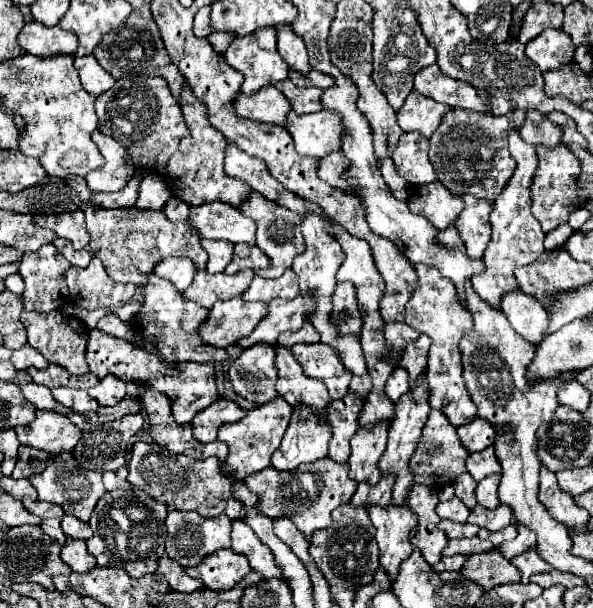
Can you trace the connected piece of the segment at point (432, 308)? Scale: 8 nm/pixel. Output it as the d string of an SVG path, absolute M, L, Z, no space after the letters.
M418 264L416 272L418 272L418 288L414 290L412 298L406 304L406 324L430 336L432 340L428 352L428 386L430 386L428 404L432 408L442 410L454 426L460 426L476 416L476 406L470 400L470 394L462 380L462 370L460 370L462 358L458 348L458 342L464 336L464 332L472 328L472 316L458 302L456 288L452 286L452 282L444 278L438 270Z

